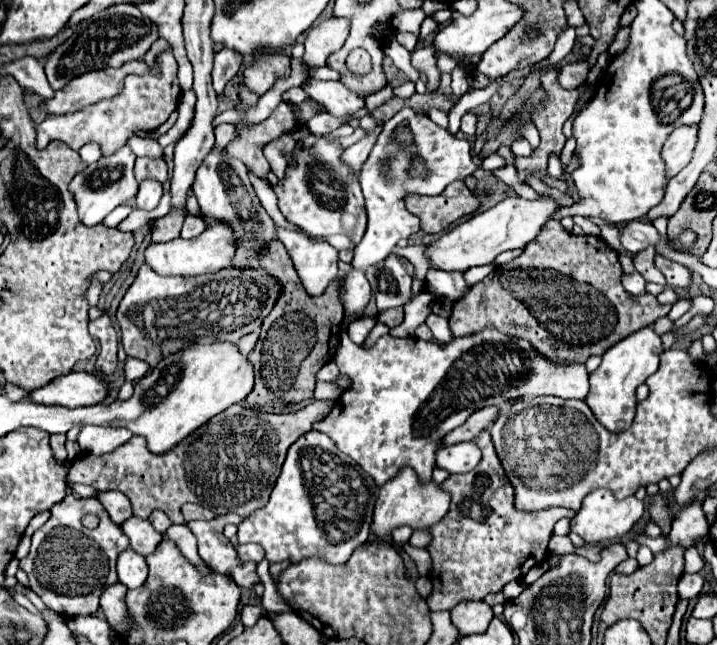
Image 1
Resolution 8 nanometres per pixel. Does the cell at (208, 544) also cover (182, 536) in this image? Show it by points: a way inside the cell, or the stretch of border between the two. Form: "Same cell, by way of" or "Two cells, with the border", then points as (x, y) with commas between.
Two cells, with the border (186, 524), (196, 536), (195, 542), (199, 556), (210, 569)

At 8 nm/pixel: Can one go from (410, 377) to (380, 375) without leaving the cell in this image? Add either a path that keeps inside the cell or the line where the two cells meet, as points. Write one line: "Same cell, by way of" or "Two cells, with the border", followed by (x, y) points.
Same cell, by way of (395, 373)

